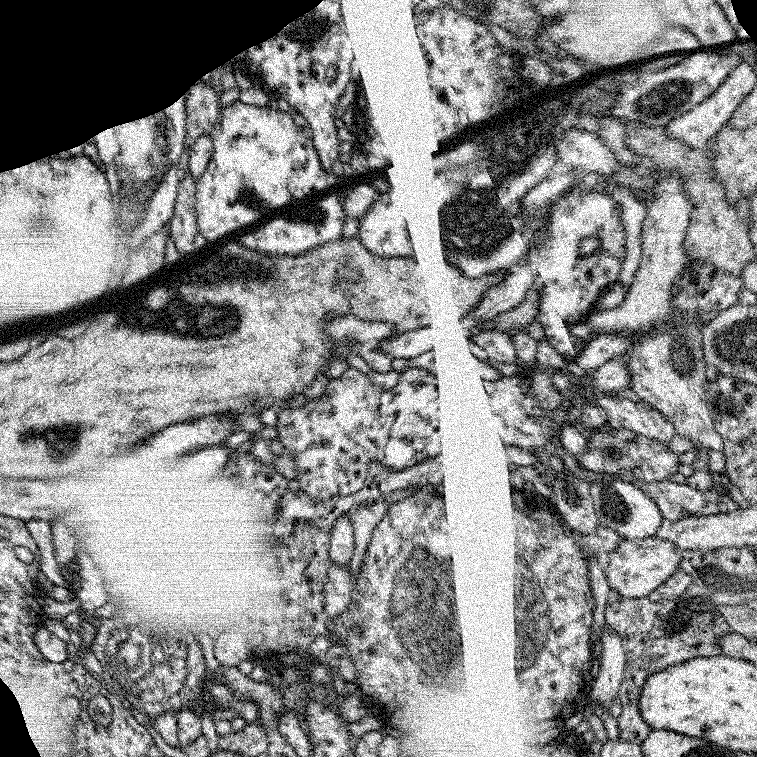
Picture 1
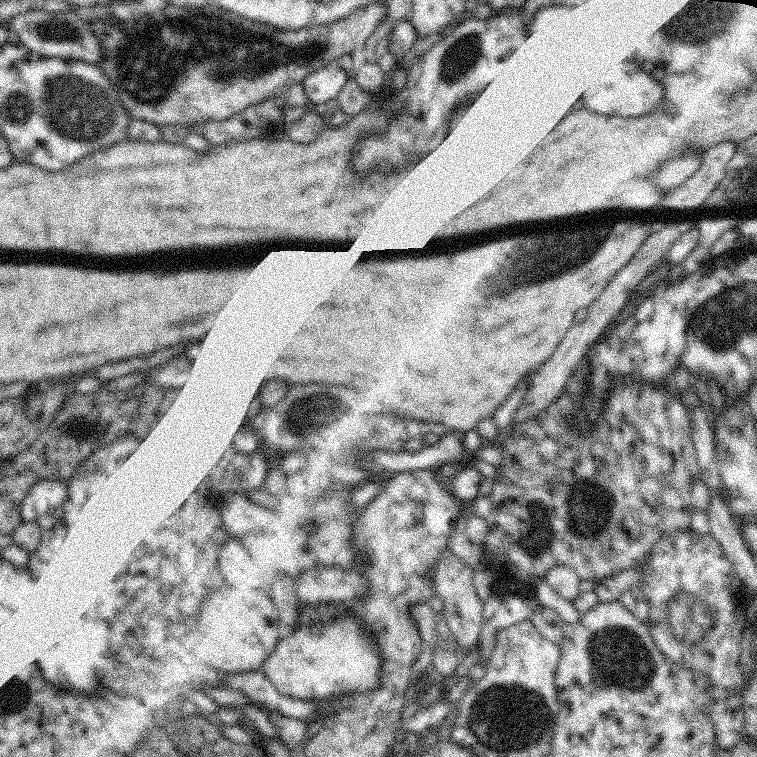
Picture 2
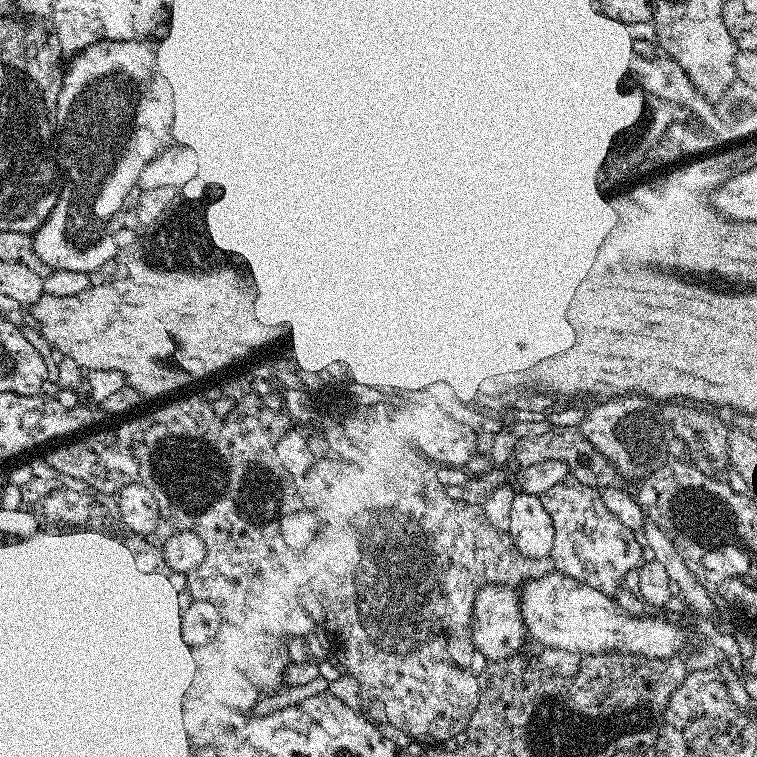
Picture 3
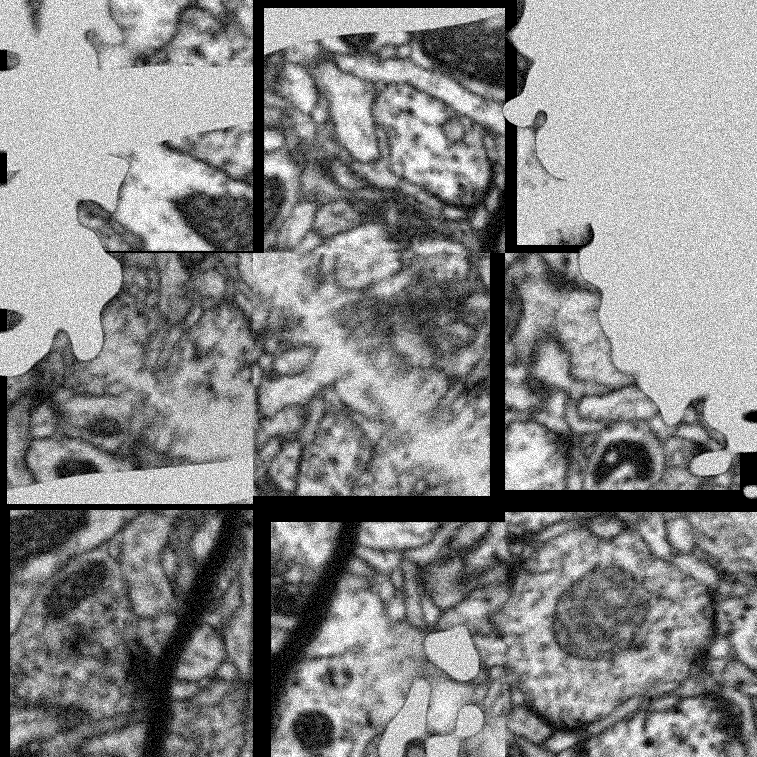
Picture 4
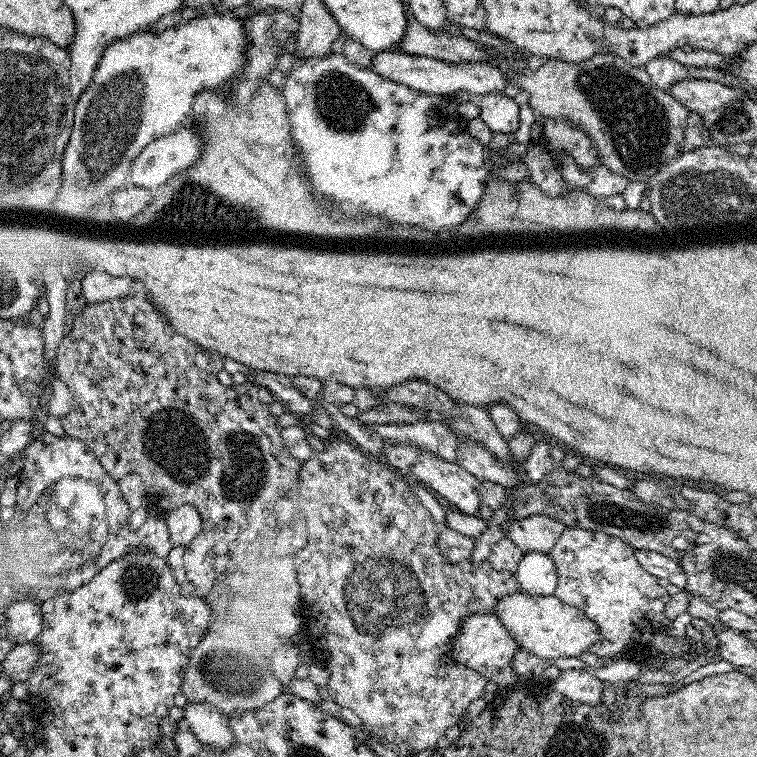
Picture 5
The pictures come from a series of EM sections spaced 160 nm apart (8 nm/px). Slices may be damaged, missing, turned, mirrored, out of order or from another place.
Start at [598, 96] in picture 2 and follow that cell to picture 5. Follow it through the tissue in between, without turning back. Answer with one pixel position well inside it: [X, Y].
[146, 85]

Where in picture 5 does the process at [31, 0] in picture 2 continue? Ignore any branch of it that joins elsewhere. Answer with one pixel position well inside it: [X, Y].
[700, 96]

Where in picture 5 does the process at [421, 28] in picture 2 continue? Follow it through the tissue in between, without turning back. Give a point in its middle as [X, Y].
[370, 13]

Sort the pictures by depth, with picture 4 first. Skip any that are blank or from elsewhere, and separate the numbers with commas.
4, 1, 3, 5, 2

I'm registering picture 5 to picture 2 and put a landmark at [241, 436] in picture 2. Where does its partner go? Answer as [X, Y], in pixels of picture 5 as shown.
[537, 477]

